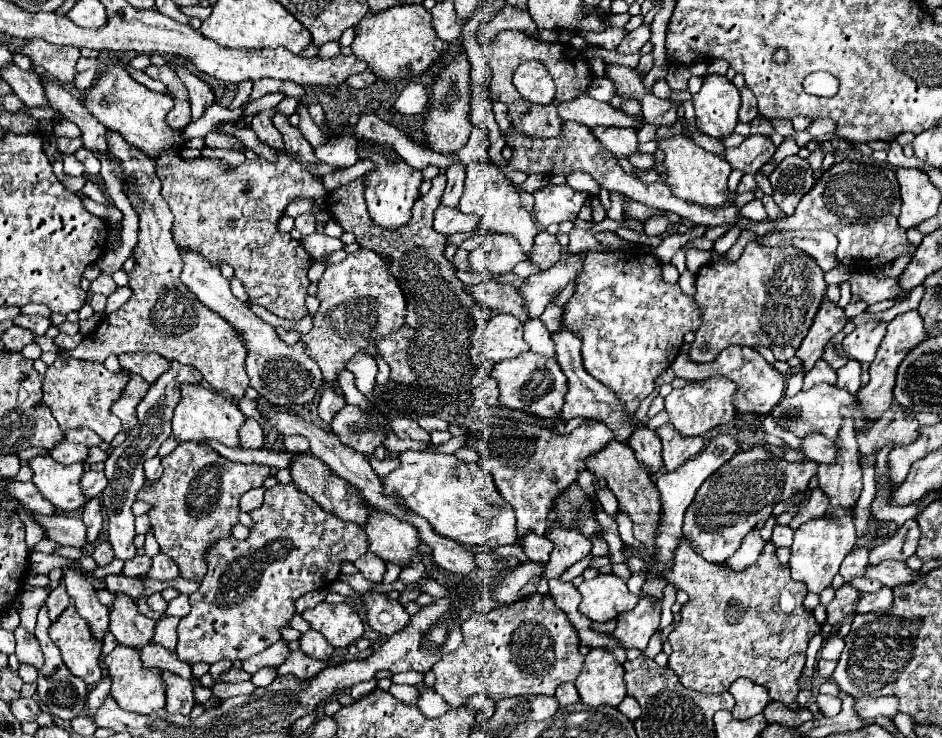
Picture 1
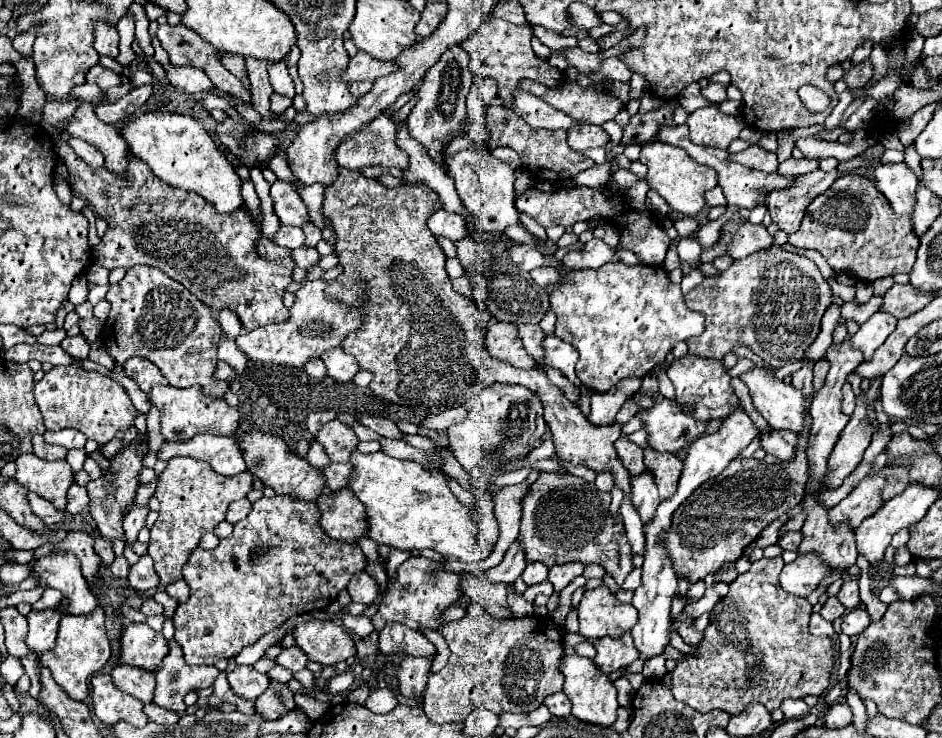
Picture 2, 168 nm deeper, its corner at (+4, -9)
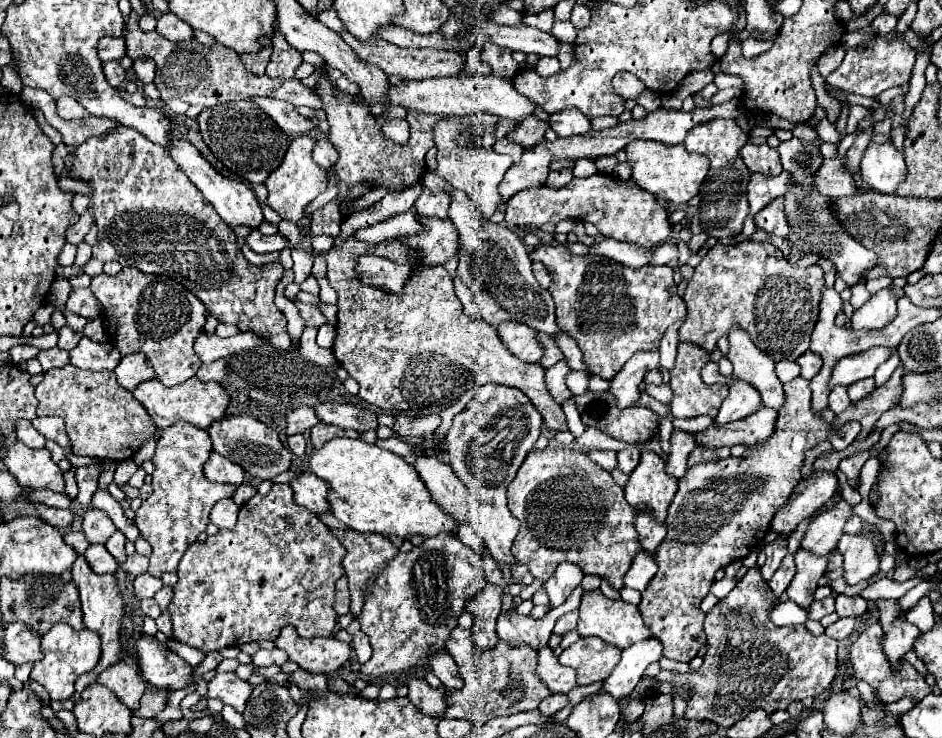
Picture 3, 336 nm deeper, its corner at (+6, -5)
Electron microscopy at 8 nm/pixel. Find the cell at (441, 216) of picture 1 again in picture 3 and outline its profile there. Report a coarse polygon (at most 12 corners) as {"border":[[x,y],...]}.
{"border":[[420,194],[414,208],[424,218],[448,218],[450,198],[442,194]]}

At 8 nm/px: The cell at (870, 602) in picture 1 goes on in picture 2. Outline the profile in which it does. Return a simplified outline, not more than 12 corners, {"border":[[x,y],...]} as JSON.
{"border":[[864,608],[844,616],[842,632],[858,636],[870,618]]}

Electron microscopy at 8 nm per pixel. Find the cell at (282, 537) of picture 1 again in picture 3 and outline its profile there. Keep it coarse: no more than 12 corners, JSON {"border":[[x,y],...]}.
{"border":[[272,484],[190,544],[168,606],[204,654],[330,636],[346,548]]}

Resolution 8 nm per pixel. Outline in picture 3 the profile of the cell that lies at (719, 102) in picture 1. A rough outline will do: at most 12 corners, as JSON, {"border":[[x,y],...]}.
{"border":[[736,120],[696,124],[684,146],[704,154],[694,234],[740,234],[750,172]]}

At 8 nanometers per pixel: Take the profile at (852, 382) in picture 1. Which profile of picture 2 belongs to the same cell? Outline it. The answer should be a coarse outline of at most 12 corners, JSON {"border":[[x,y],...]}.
{"border":[[850,384],[842,386],[842,412],[850,416],[856,406]]}

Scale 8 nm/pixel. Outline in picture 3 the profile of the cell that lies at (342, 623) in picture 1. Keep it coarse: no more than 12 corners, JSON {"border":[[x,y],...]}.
{"border":[[282,628],[276,646],[308,672],[330,674],[350,658],[334,636]]}

